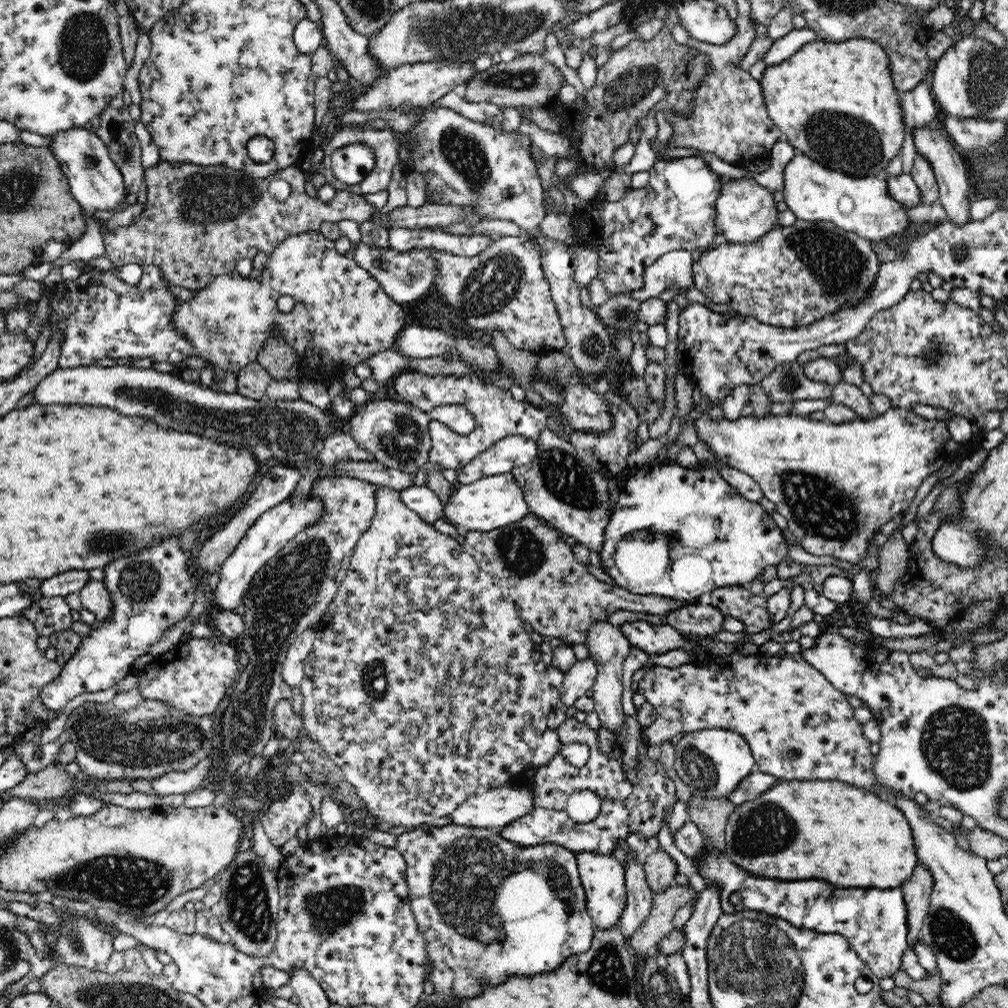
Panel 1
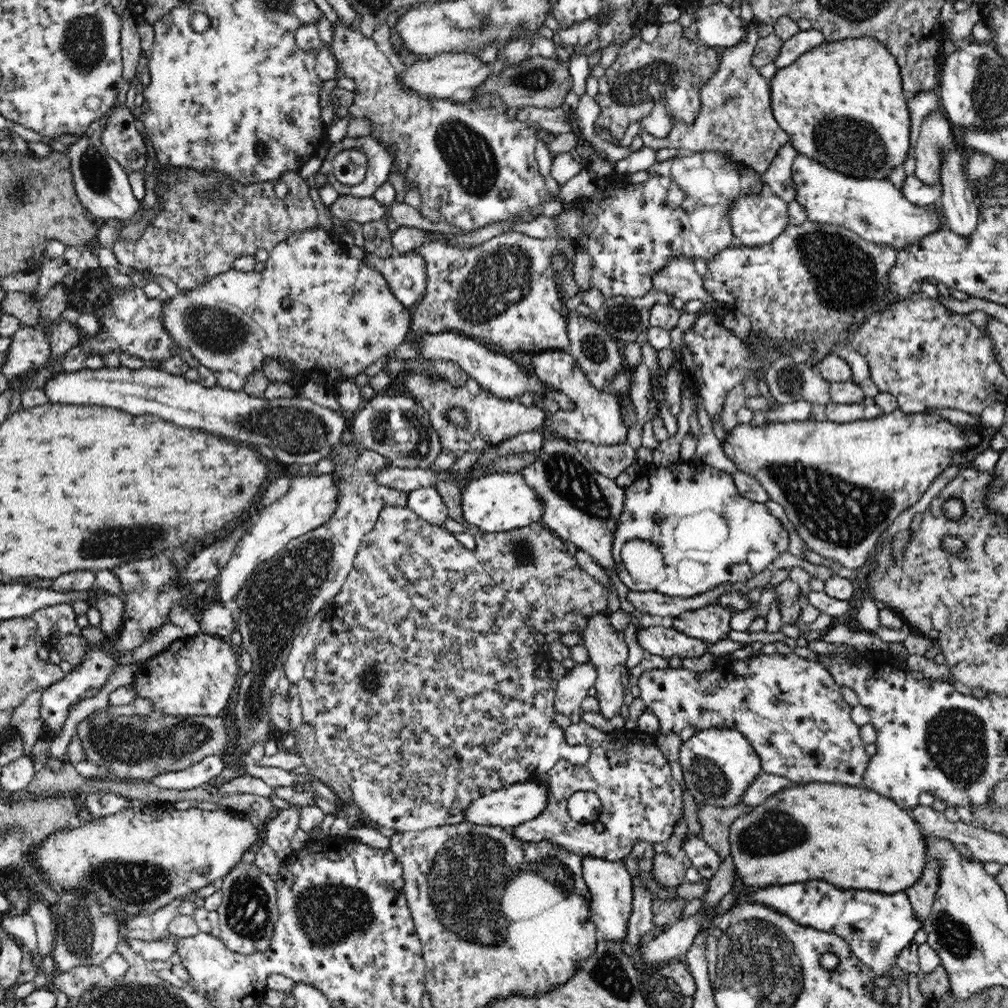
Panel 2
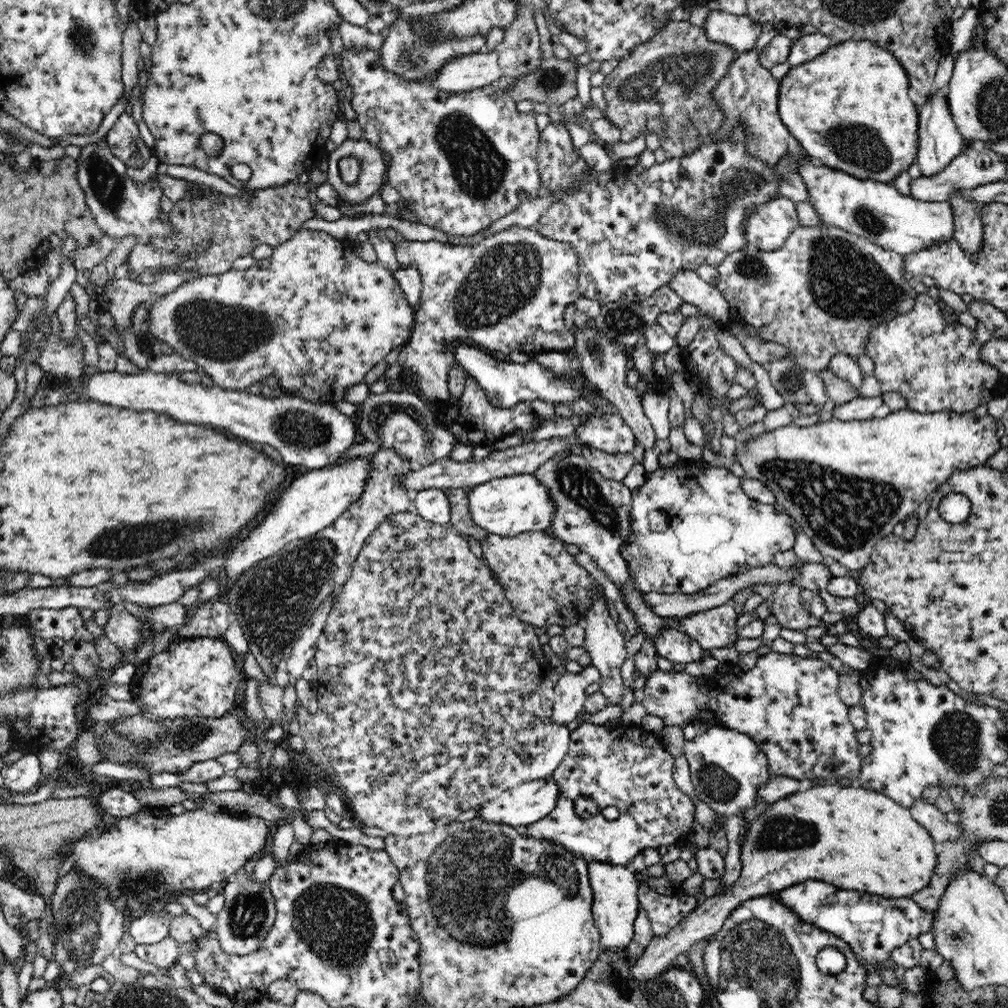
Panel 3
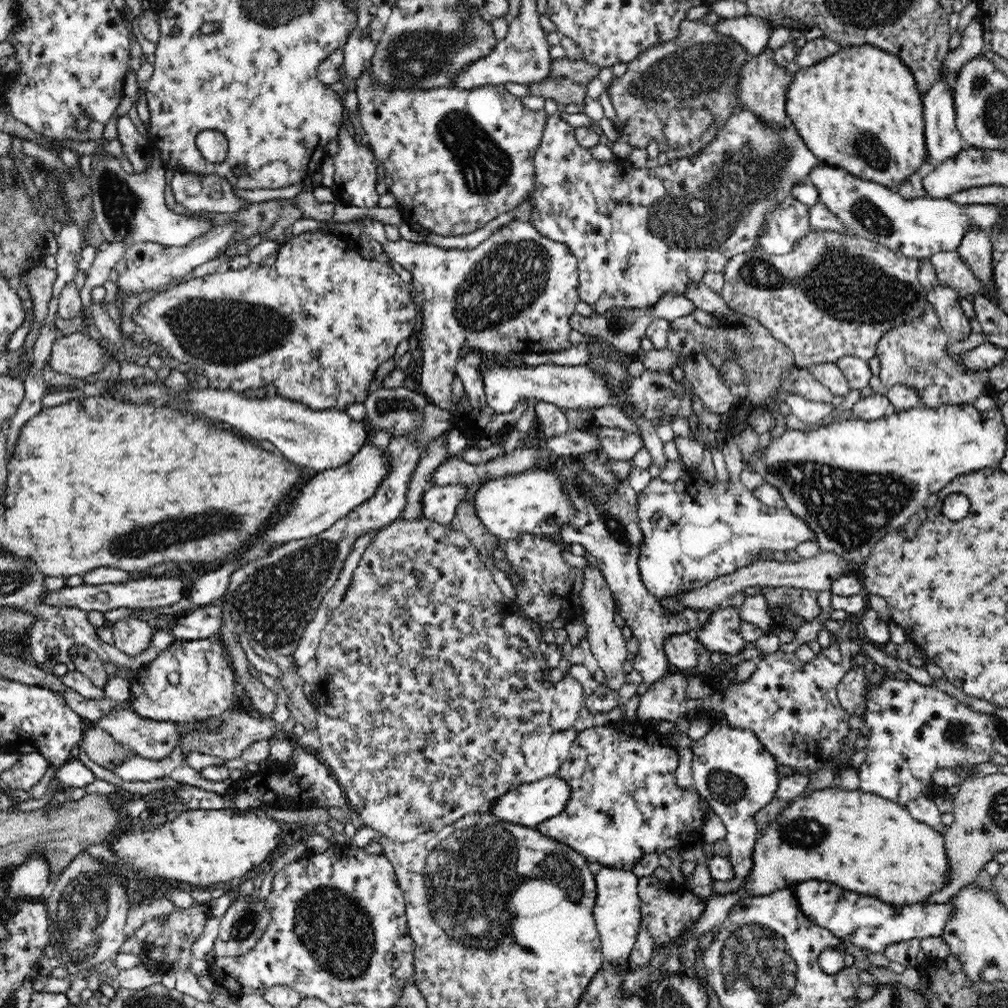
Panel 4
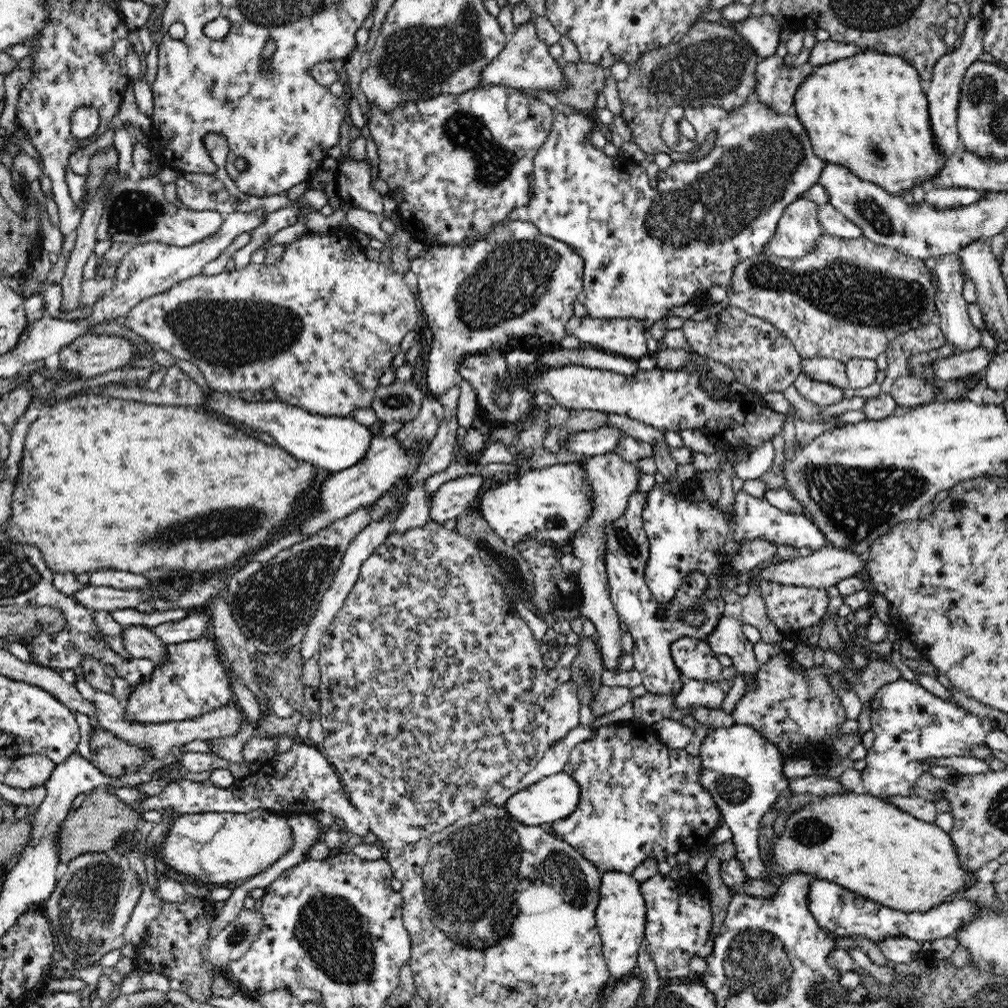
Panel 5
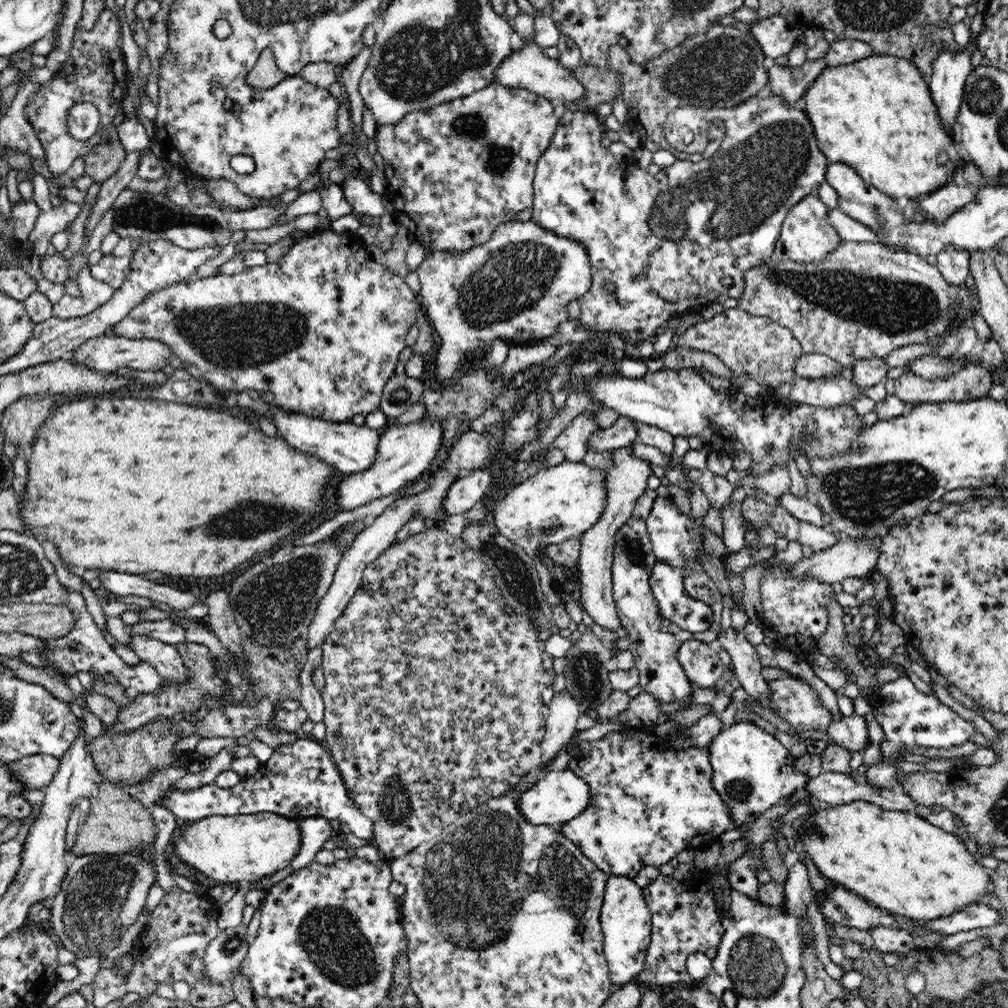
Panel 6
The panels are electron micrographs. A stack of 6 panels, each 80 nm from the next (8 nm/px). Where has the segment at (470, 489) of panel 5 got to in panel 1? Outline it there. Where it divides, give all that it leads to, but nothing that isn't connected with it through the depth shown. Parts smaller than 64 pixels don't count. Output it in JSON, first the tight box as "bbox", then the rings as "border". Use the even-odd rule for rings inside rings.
{"bbox":[399,486,443,523],"border":[[[410,486],[402,489],[399,495],[402,502],[427,523],[443,518],[443,503],[432,489],[426,486]]]}

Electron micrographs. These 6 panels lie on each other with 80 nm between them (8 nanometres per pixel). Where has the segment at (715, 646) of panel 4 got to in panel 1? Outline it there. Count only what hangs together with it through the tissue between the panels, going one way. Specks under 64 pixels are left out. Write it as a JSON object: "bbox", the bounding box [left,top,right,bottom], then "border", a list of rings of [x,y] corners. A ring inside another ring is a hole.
{"bbox":[665,603,725,636],"border":[[[686,603],[683,607],[668,611],[665,624],[673,626],[684,635],[712,636],[722,628],[725,614],[710,605]]]}

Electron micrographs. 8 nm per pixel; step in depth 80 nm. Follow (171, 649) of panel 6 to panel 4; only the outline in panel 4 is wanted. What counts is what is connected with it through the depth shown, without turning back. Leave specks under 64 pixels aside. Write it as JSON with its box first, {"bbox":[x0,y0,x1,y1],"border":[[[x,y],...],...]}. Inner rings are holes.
{"bbox":[112,617,155,657],"border":[[[130,617],[112,624],[112,636],[115,647],[127,655],[136,657],[144,652],[153,639],[155,626]]]}

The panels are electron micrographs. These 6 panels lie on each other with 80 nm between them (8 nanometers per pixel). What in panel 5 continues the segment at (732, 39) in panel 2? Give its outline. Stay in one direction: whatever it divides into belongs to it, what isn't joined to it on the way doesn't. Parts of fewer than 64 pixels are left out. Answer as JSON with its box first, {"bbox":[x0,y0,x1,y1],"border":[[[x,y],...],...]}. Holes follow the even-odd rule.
{"bbox":[731,16,783,59],"border":[[[750,16],[731,25],[732,30],[741,34],[760,58],[765,59],[767,56],[775,54],[783,27],[773,16]]]}

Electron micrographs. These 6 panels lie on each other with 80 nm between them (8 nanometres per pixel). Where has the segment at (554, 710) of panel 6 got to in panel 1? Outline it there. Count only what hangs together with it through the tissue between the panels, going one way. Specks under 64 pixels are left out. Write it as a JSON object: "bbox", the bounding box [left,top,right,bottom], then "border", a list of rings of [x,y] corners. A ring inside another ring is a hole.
{"bbox":[560,657,598,707],"border":[[[592,657],[577,660],[565,673],[560,697],[566,707],[575,706],[576,700],[593,688],[598,675],[596,661]]]}

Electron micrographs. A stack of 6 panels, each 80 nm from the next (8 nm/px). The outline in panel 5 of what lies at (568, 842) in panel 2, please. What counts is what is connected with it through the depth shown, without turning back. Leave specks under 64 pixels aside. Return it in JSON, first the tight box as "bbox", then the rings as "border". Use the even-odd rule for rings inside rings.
{"bbox":[546,721,722,874],"border":[[[637,721],[633,723],[626,723],[623,727],[610,728],[610,726],[600,726],[596,729],[594,738],[588,740],[588,742],[580,742],[576,744],[576,747],[570,754],[570,760],[567,762],[565,770],[572,773],[573,779],[580,785],[580,800],[576,805],[576,811],[572,812],[570,816],[566,818],[560,818],[556,822],[552,823],[546,828],[555,834],[560,840],[571,844],[577,851],[582,853],[584,858],[594,863],[596,867],[606,871],[616,871],[622,873],[631,874],[631,872],[640,866],[648,857],[656,859],[661,862],[665,860],[666,856],[670,854],[676,854],[683,848],[687,848],[692,844],[703,843],[708,836],[712,836],[710,833],[716,830],[721,824],[722,813],[716,806],[716,803],[712,800],[712,795],[704,790],[704,787],[699,781],[700,770],[700,756],[692,757],[688,755],[683,749],[672,749],[667,745],[664,745],[660,738],[657,736],[657,732],[652,726],[648,726]]]}

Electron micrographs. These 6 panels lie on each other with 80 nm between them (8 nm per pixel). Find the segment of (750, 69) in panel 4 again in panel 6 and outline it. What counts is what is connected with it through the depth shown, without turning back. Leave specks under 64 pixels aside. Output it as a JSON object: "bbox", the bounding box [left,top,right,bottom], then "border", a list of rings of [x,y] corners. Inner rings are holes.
{"bbox":[767,59,827,106],"border":[[[823,59],[806,61],[799,67],[782,67],[773,61],[767,64],[768,84],[771,94],[781,96],[783,102],[793,106],[798,102],[814,79],[824,70],[827,64]]]}

